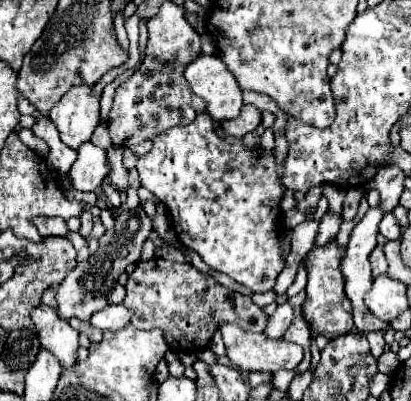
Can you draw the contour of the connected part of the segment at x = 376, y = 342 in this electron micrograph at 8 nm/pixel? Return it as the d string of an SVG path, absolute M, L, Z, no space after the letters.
M372 331L372 333L368 333L368 341L370 341L370 351L372 351L372 355L378 359L380 357L380 353L384 351L384 331Z

